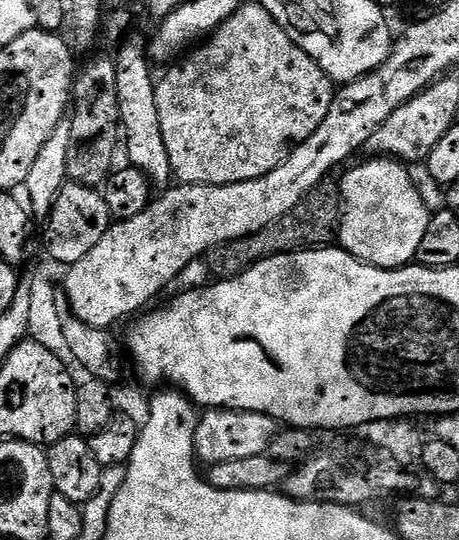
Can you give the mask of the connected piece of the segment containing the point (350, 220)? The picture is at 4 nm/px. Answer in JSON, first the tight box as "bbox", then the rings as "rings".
{"bbox":[341,156,431,270],"rings":[[[370,156],[359,166],[351,165],[343,178],[341,249],[368,266],[397,270],[417,259],[420,240],[428,229],[431,207],[426,207],[414,178],[403,163],[389,156]]]}

